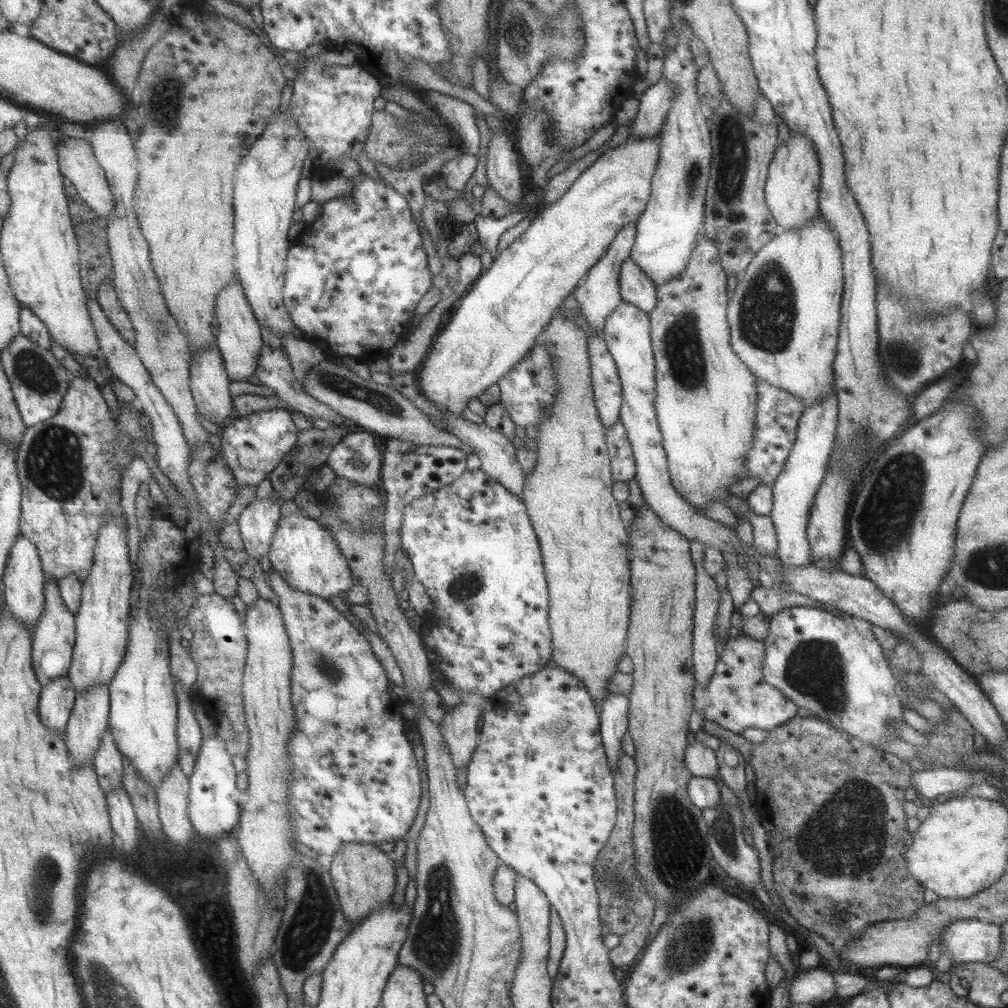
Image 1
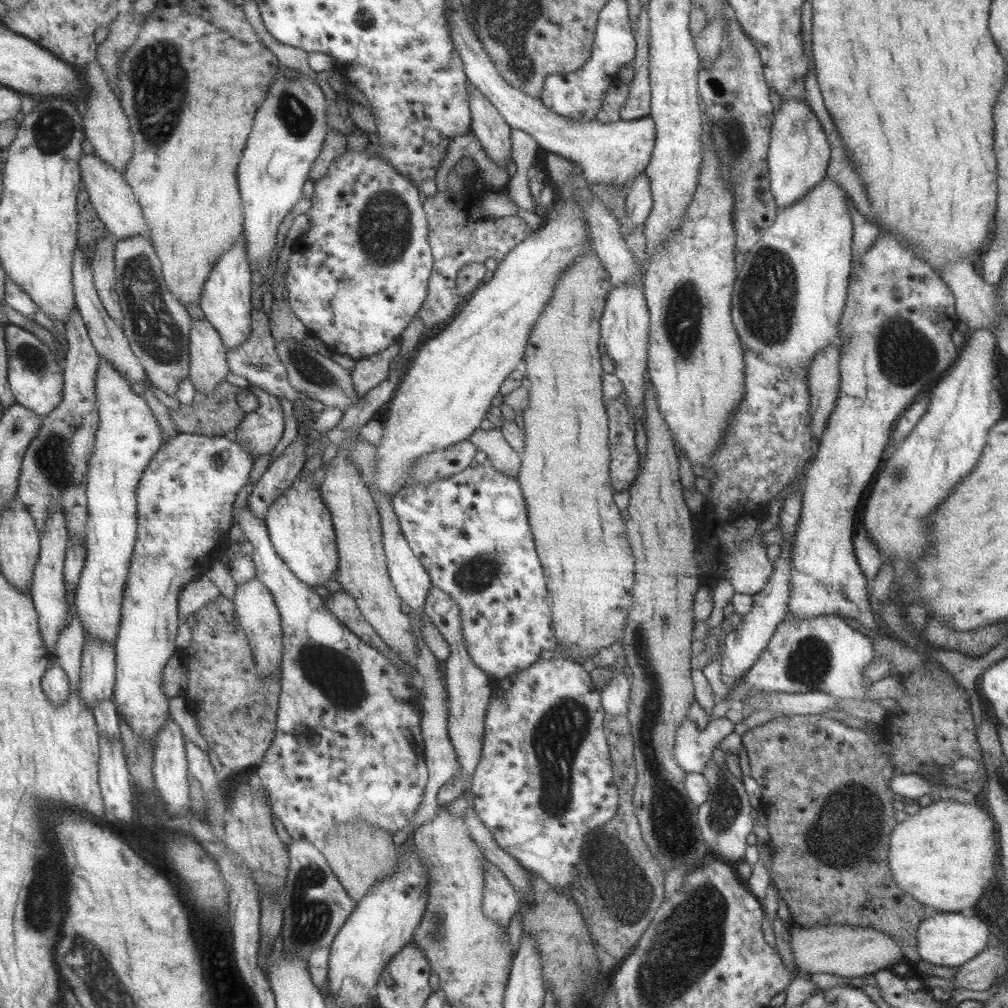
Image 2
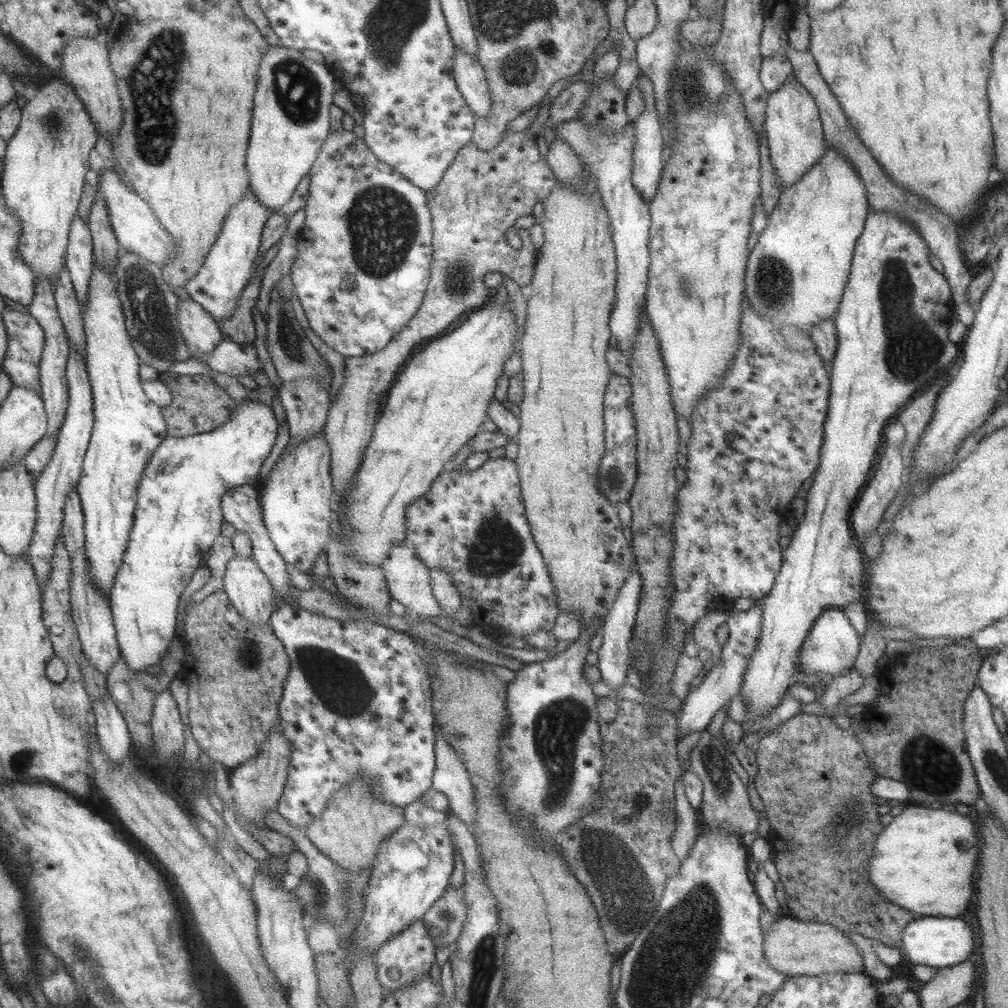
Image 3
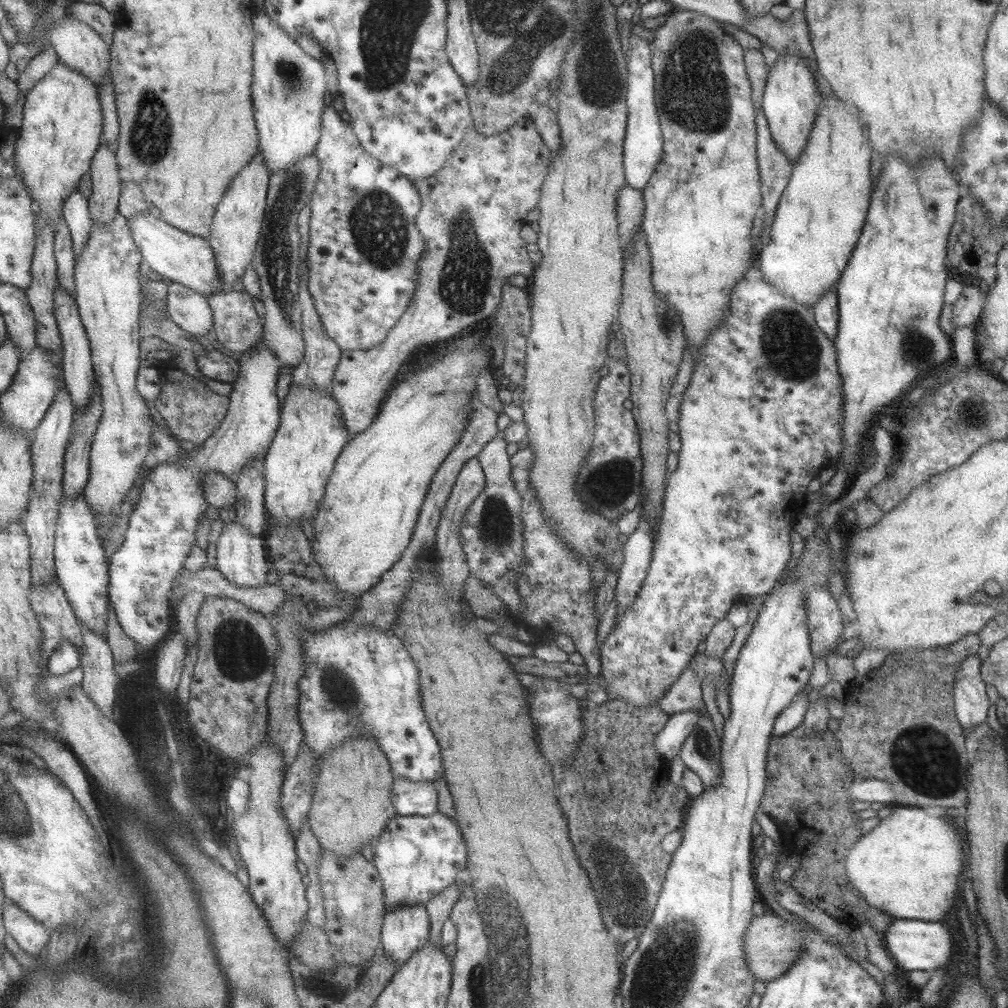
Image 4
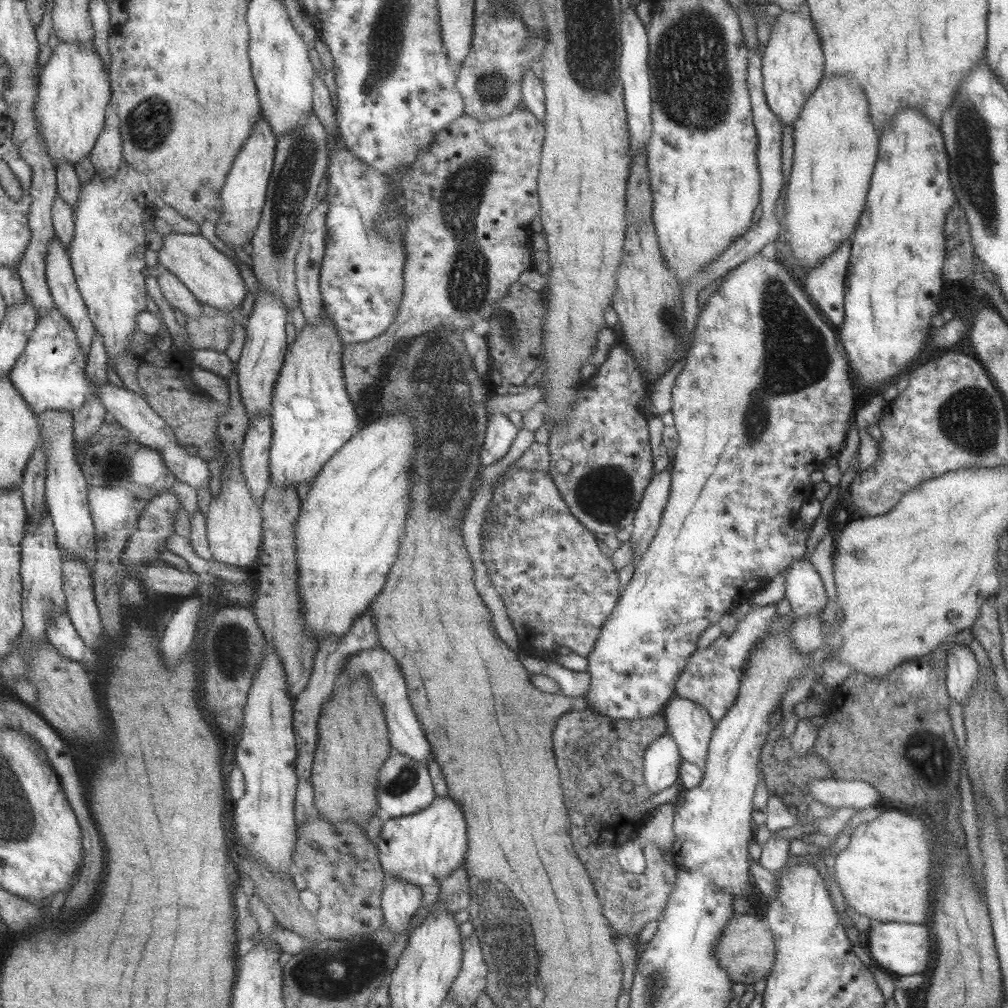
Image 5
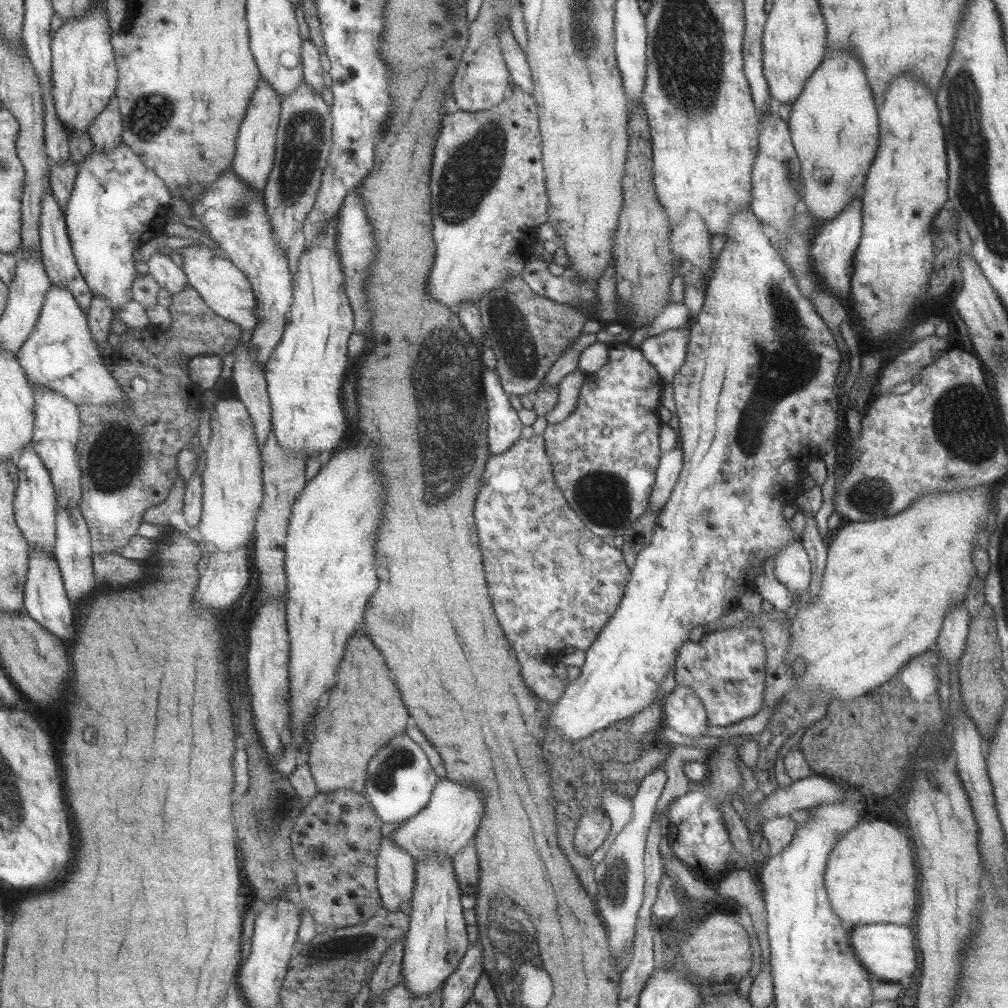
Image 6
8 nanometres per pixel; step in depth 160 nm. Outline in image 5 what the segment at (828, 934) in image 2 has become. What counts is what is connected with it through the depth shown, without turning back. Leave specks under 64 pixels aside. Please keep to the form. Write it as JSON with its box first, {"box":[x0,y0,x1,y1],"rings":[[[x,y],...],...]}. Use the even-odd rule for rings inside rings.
{"box":[713,913,776,984],"rings":[[[752,913],[733,914],[731,920],[723,928],[721,937],[713,949],[716,961],[726,970],[734,983],[754,984],[769,976],[776,955],[773,934],[764,922],[764,918]]]}

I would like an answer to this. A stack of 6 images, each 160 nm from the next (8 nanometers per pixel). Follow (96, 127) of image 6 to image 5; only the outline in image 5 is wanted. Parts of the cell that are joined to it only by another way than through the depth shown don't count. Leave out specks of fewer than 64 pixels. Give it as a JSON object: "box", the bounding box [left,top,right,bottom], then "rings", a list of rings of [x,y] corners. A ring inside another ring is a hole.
{"box":[88,125,123,178],"rings":[[[104,125],[93,148],[88,154],[94,174],[108,178],[113,176],[123,164],[122,142],[118,127]]]}

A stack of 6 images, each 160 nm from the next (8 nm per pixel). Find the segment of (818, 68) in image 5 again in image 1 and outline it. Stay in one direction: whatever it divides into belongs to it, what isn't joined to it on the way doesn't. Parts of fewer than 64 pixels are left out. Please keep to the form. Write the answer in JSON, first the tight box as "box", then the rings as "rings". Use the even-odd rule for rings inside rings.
{"box":[764,134,820,230],"rings":[[[790,134],[785,143],[778,143],[768,166],[768,175],[764,185],[764,201],[780,230],[802,228],[818,216],[818,188],[820,168],[812,142],[802,134]]]}

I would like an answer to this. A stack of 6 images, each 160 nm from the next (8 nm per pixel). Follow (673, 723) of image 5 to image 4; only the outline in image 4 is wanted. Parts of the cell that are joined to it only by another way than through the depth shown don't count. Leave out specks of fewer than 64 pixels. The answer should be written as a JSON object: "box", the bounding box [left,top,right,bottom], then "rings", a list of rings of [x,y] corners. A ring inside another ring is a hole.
{"box":[678,714,721,789],"rings":[[[707,714],[702,715],[687,735],[678,755],[684,766],[701,779],[704,789],[718,785],[721,780],[720,740]]]}

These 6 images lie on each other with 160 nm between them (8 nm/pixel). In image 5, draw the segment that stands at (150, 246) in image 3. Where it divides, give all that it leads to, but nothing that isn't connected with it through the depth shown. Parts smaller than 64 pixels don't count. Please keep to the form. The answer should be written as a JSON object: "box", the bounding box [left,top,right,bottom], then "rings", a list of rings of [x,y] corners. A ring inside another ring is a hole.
{"box":[156,231,249,312],"rings":[[[173,231],[161,236],[161,240],[160,250],[156,253],[157,267],[164,268],[176,276],[177,280],[182,282],[183,286],[202,304],[225,312],[241,307],[243,296],[249,291],[233,261],[215,249],[209,240],[199,233],[181,234]]]}

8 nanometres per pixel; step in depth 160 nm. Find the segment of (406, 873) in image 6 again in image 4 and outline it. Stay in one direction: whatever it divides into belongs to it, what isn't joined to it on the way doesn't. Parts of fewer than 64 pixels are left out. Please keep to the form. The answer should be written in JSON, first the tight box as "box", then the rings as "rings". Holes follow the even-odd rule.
{"box":[378,903,430,966],"rings":[[[417,903],[401,905],[385,911],[378,949],[401,966],[417,949],[423,949],[430,931],[425,906]]]}

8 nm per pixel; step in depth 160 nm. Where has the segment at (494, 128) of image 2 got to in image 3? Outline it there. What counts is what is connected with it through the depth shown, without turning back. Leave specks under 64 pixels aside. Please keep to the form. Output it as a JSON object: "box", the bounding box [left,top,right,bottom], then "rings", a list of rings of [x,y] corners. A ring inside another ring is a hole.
{"box":[453,49,491,118],"rings":[[[455,49],[453,76],[464,101],[474,118],[490,115],[491,95],[484,68],[477,58]]]}

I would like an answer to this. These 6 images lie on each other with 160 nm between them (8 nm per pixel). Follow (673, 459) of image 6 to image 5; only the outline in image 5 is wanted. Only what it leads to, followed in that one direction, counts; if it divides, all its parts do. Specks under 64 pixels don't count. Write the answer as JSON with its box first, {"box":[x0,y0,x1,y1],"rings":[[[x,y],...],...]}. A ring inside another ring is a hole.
{"box":[628,466,670,567],"rings":[[[670,466],[657,475],[653,475],[645,487],[638,507],[635,509],[630,537],[628,538],[632,544],[630,564],[633,567],[638,565],[641,556],[649,548],[651,539],[655,537],[663,507],[668,499],[670,480]]]}

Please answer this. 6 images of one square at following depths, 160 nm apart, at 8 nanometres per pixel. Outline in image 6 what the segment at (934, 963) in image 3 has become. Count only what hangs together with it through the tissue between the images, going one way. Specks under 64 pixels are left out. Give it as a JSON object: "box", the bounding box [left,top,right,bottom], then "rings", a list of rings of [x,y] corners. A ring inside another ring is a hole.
{"box":[847,923,917,983],"rings":[[[871,923],[847,928],[849,946],[853,949],[862,967],[870,974],[872,981],[897,983],[905,976],[911,977],[915,966],[917,966],[913,925]]]}

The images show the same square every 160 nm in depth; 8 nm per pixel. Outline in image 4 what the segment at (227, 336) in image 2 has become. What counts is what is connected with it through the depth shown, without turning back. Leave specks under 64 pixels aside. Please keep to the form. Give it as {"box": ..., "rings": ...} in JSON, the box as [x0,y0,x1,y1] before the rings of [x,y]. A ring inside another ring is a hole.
{"box":[207,150,268,290],"rings":[[[260,150],[229,182],[225,195],[215,209],[207,242],[213,251],[220,288],[231,290],[231,284],[241,280],[243,270],[252,264],[253,251],[260,235],[261,221],[264,220],[268,170]]]}

